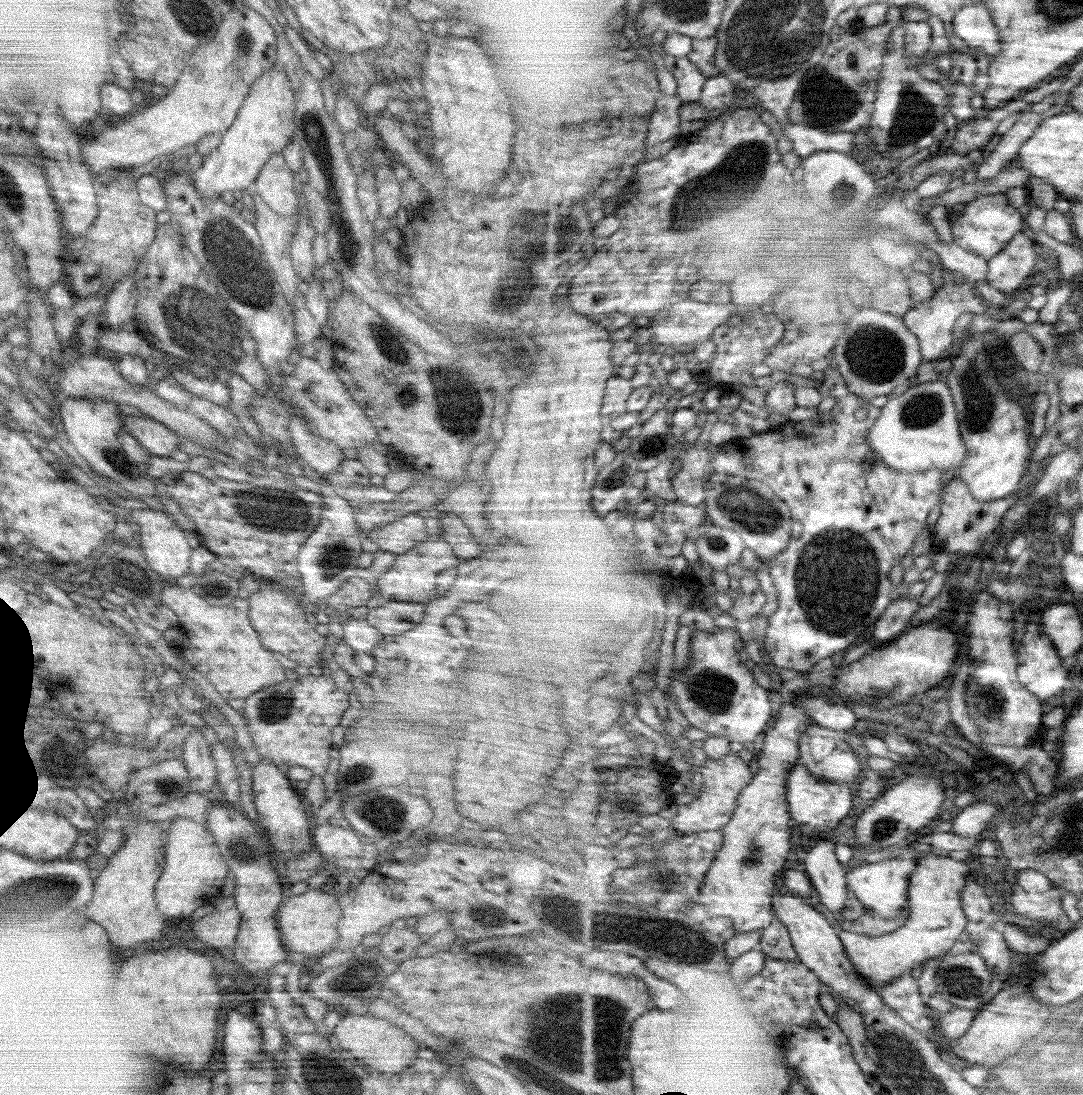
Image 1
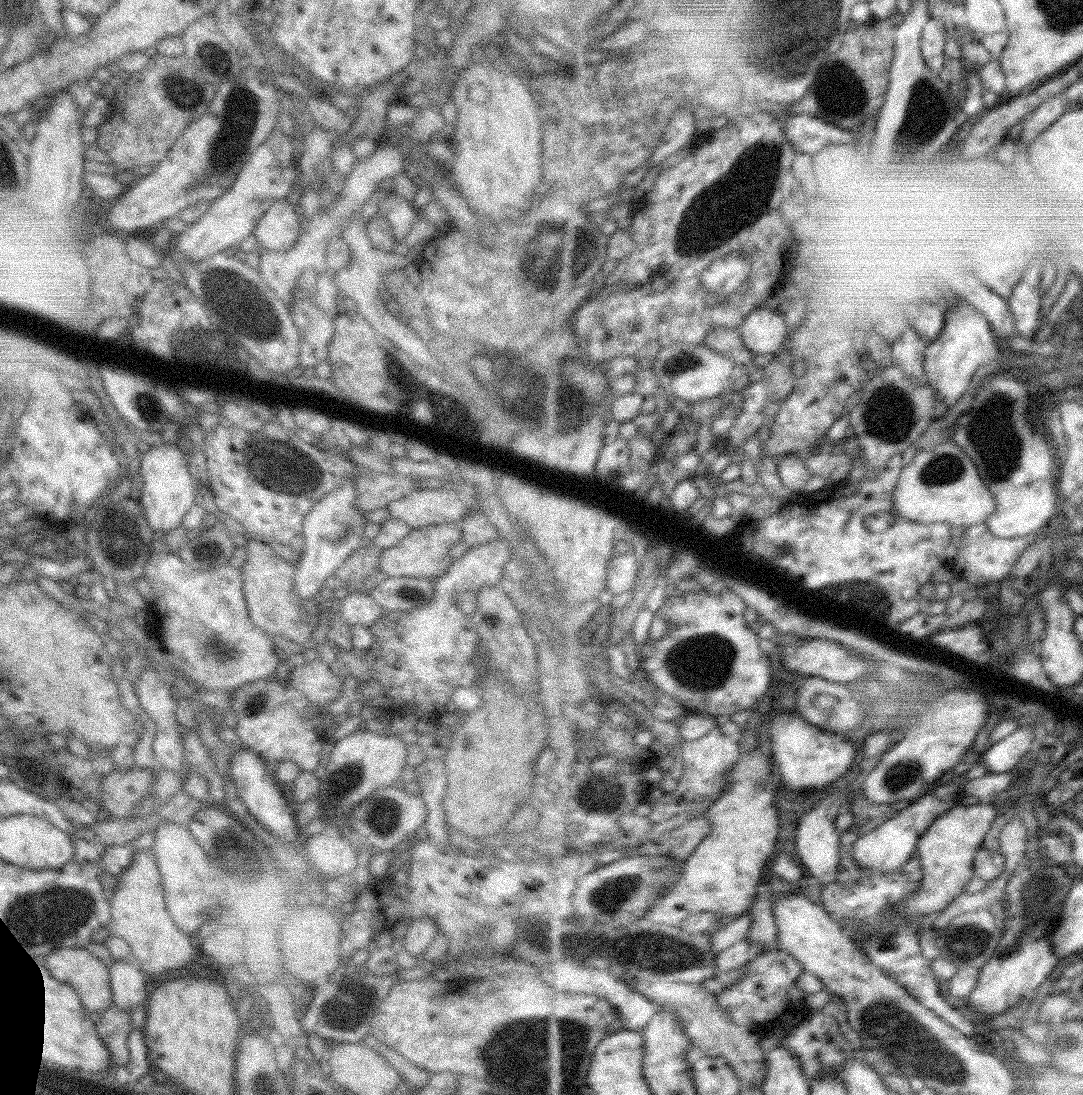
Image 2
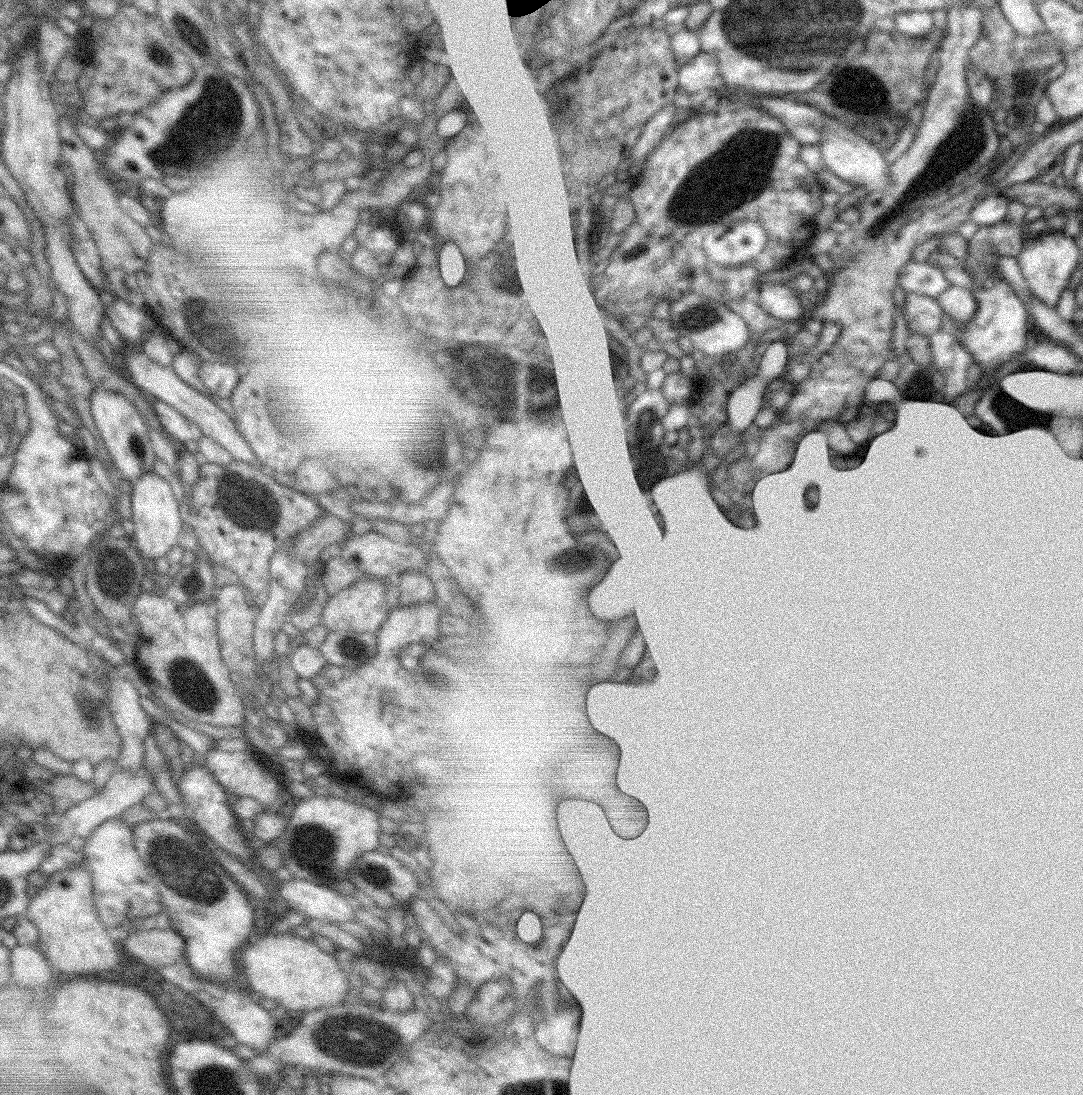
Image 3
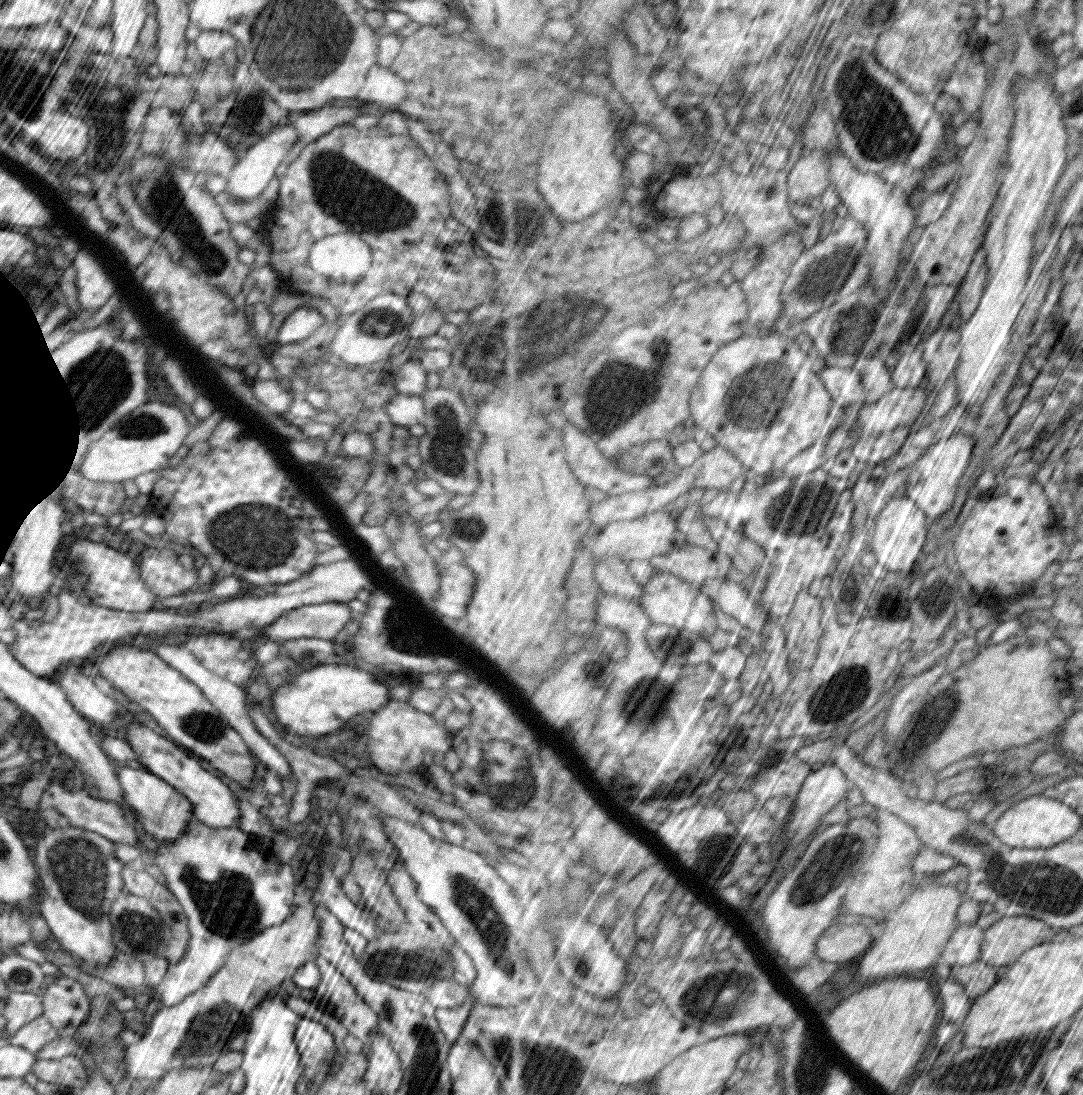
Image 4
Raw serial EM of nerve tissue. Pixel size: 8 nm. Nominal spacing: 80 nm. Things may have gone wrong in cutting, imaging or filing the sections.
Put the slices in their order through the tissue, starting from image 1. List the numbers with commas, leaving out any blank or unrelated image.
1, 2, 3, 4

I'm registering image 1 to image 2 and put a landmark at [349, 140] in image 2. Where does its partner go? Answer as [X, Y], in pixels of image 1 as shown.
[338, 105]

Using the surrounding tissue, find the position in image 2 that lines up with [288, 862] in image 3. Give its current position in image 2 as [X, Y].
[318, 817]

